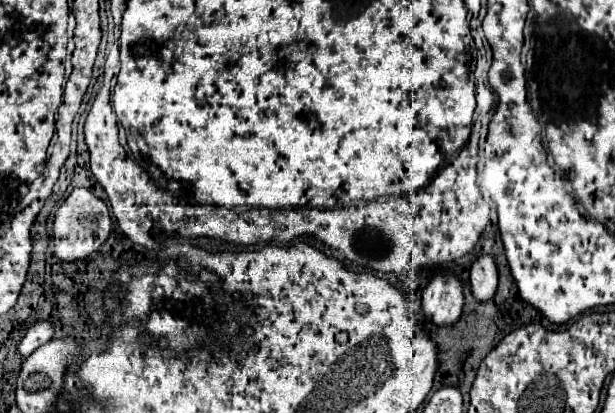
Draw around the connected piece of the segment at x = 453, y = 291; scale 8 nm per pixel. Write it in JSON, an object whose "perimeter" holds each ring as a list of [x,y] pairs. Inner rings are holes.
{"perimeter":[[[436,275],[422,293],[422,313],[434,325],[454,325],[462,315],[462,283],[450,275]]]}

